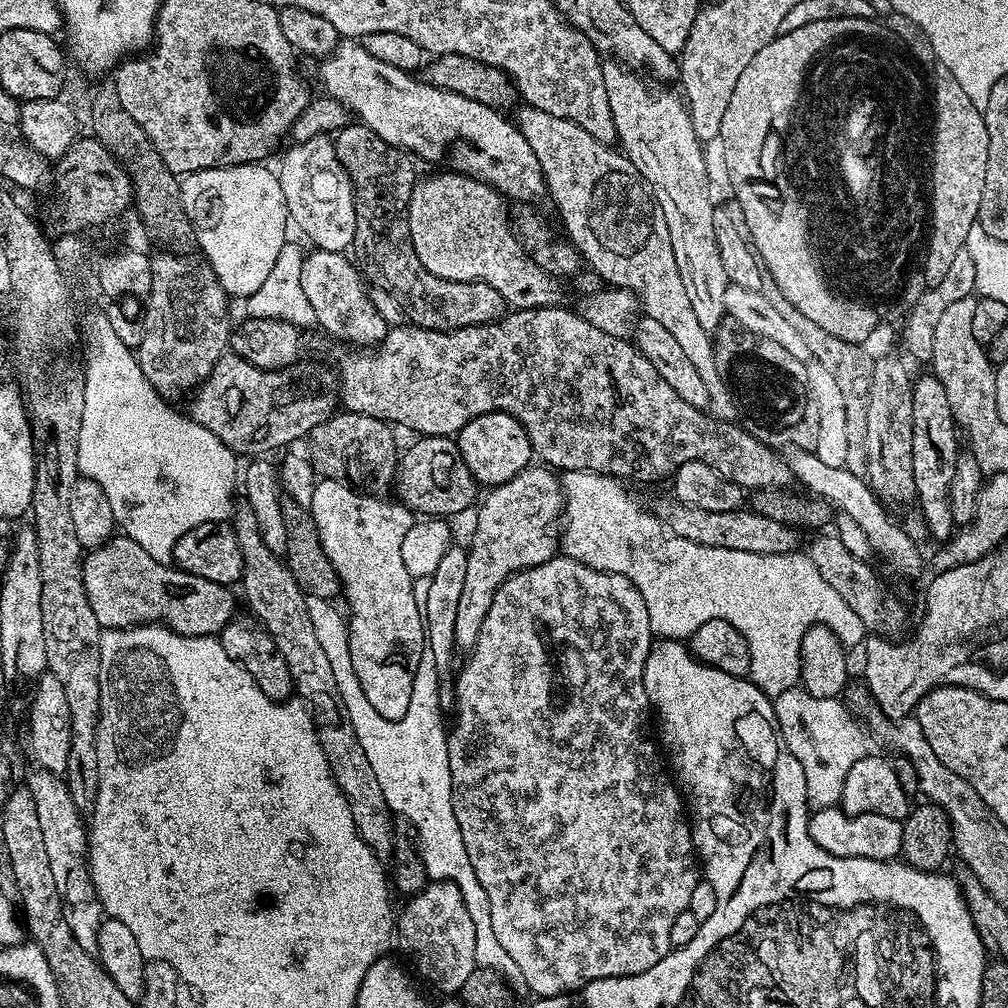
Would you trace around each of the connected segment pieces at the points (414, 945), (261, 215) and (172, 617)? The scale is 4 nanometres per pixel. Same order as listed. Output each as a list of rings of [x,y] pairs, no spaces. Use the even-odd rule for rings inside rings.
[[[432,880],[416,896],[407,897],[400,917],[394,920],[394,940],[412,959],[411,967],[424,975],[442,994],[456,994],[477,967],[473,919],[466,910],[460,887],[449,880]]]
[[[263,163],[239,164],[225,168],[207,168],[197,172],[189,172],[180,180],[182,206],[196,231],[196,242],[199,251],[206,257],[208,265],[214,270],[218,282],[229,297],[247,298],[266,282],[270,270],[274,270],[274,262],[278,262],[278,254],[289,239],[290,219],[286,206],[286,198],[282,194],[280,177]]]
[[[123,534],[113,535],[112,539],[105,542],[102,546],[91,549],[85,555],[82,582],[86,586],[86,598],[90,598],[90,610],[94,610],[94,618],[98,618],[100,627],[104,630],[158,624],[165,628],[171,628],[173,632],[177,632],[183,636],[216,636],[235,617],[232,615],[236,612],[236,600],[232,597],[233,589],[231,587],[219,584],[218,582],[210,582],[206,578],[198,578],[194,574],[184,572],[181,568],[173,566],[171,563],[163,564],[162,562],[158,562],[154,558],[150,558],[150,554],[146,554],[146,550],[142,550],[139,540],[133,540],[132,537]]]

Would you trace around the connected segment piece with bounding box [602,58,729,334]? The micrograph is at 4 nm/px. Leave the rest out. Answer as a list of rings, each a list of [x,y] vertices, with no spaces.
[[[615,59],[603,61],[602,82],[610,102],[610,114],[614,114],[619,147],[653,188],[666,218],[674,262],[678,262],[678,274],[682,274],[690,306],[694,306],[694,314],[705,331],[715,333],[726,318],[724,299],[729,282],[726,270],[722,270],[718,242],[714,242],[712,184],[708,181],[708,164],[704,161],[705,145],[698,134],[694,134],[692,114],[677,93],[676,97],[672,92],[651,88],[639,71]]]

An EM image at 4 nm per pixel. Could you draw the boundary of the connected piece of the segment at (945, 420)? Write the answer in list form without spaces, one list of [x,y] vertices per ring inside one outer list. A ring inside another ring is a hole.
[[[931,374],[917,375],[912,381],[912,457],[914,458],[915,503],[920,504],[918,515],[924,520],[928,536],[943,542],[957,531],[957,525],[951,514],[950,482],[954,475],[956,457],[961,453],[958,446],[956,419],[952,417],[950,401],[946,399],[946,390],[942,382]]]

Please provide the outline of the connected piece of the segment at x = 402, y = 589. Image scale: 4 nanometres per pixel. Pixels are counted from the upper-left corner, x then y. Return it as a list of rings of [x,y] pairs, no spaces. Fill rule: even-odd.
[[[321,479],[314,490],[314,498],[312,499],[310,511],[314,522],[318,526],[318,534],[322,538],[322,546],[326,550],[326,558],[330,558],[330,562],[340,579],[343,599],[348,599],[348,604],[352,607],[352,616],[350,612],[350,619],[348,620],[350,662],[354,662],[354,674],[358,674],[358,682],[362,686],[362,694],[366,694],[366,702],[370,702],[370,706],[374,706],[374,710],[378,710],[378,714],[382,714],[382,718],[386,718],[387,720],[401,720],[408,714],[410,698],[414,690],[414,678],[416,677],[415,665],[422,658],[422,650],[426,647],[426,633],[424,631],[422,605],[417,602],[412,593],[414,578],[410,574],[410,570],[406,570],[406,562],[402,562],[402,538],[406,534],[406,530],[410,530],[410,526],[414,522],[413,509],[407,508],[407,506],[392,498],[389,498],[389,500],[380,499],[384,498],[376,494],[365,494],[343,480]]]

